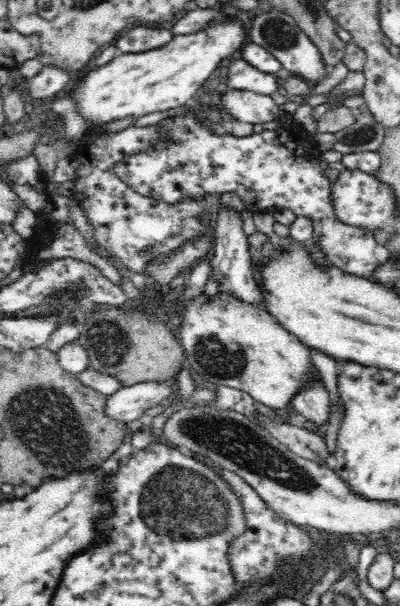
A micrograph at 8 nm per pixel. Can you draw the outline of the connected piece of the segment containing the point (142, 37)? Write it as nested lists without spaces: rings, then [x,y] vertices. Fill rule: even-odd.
[[[138,25],[116,40],[116,49],[124,54],[144,53],[172,43],[175,34],[167,29],[144,28]]]

